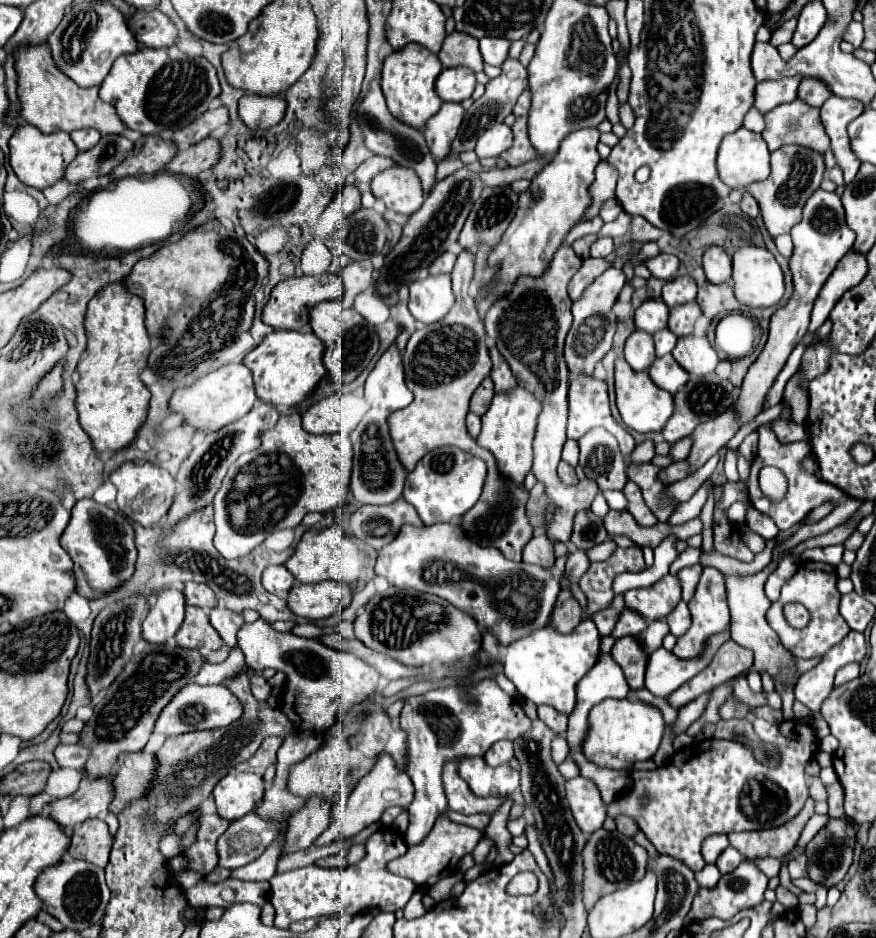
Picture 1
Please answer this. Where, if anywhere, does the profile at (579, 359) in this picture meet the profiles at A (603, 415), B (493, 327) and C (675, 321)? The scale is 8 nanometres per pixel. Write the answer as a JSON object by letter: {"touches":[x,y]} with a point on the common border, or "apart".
{"A":{"touches":[583,374]},"B":{"touches":[565,339]},"C":"apart"}

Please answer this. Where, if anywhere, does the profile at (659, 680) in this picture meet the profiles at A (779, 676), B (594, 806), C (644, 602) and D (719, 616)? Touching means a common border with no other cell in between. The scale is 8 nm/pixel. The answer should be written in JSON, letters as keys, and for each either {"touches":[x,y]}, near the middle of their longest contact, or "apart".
{"A":{"touches":[730,632]},"B":"apart","C":"apart","D":{"touches":[702,648]}}

